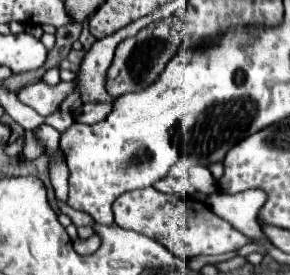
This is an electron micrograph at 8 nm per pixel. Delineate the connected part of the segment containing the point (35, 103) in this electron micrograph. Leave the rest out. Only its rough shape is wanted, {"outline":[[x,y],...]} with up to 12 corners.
{"outline":[[74,83],[26,85],[18,101],[48,117],[74,91]]}

